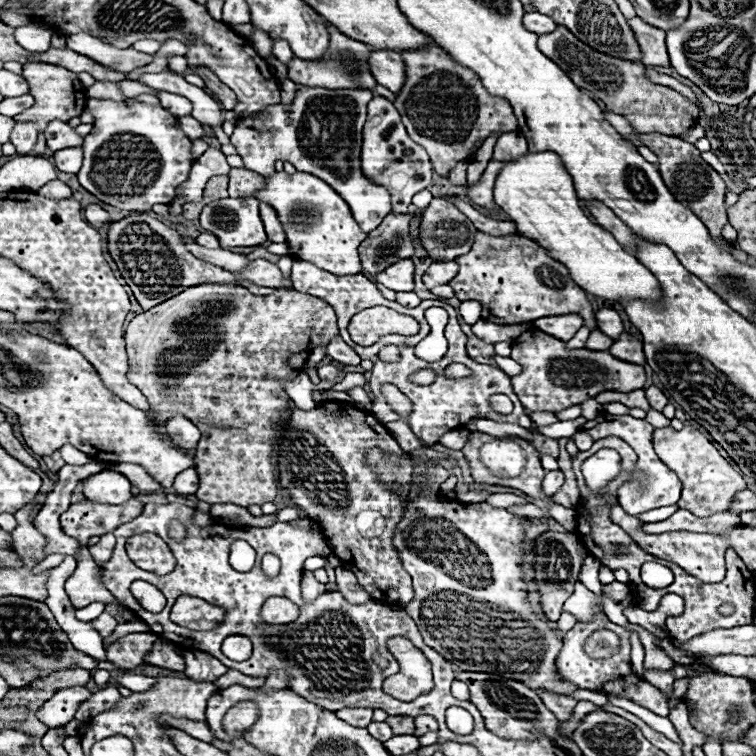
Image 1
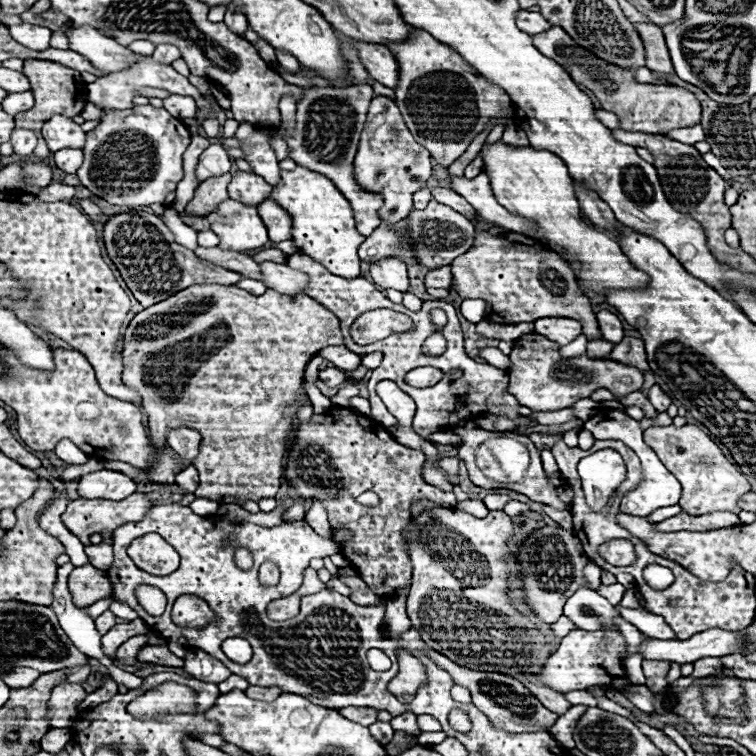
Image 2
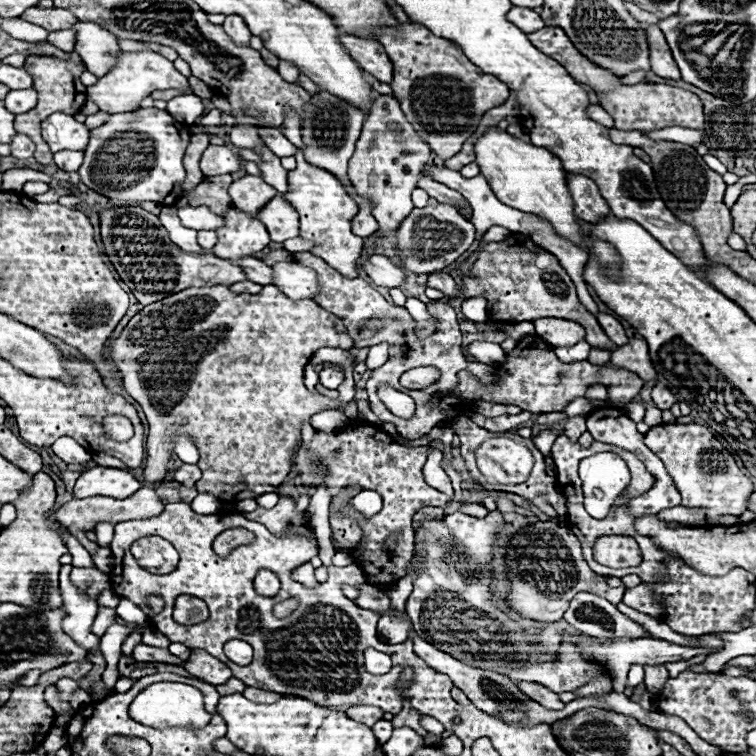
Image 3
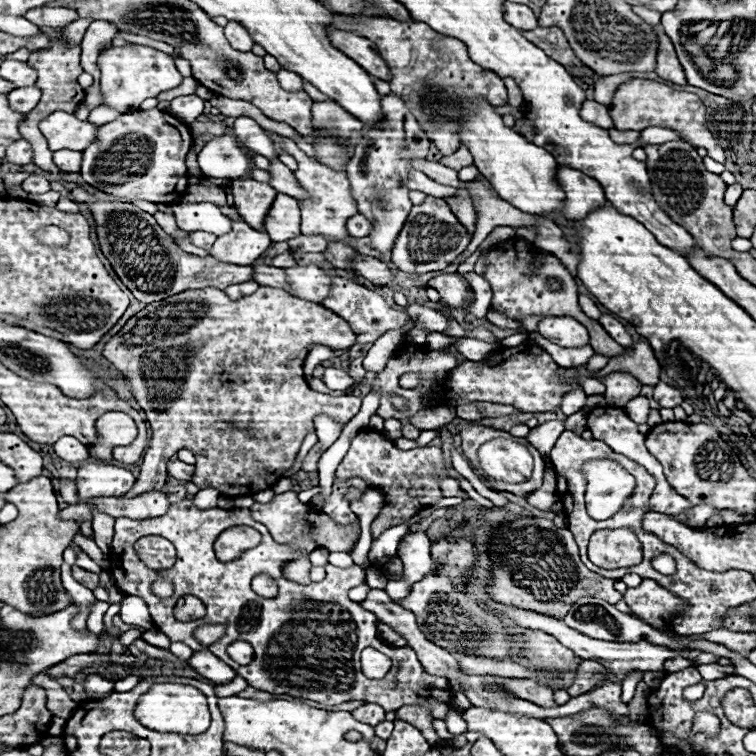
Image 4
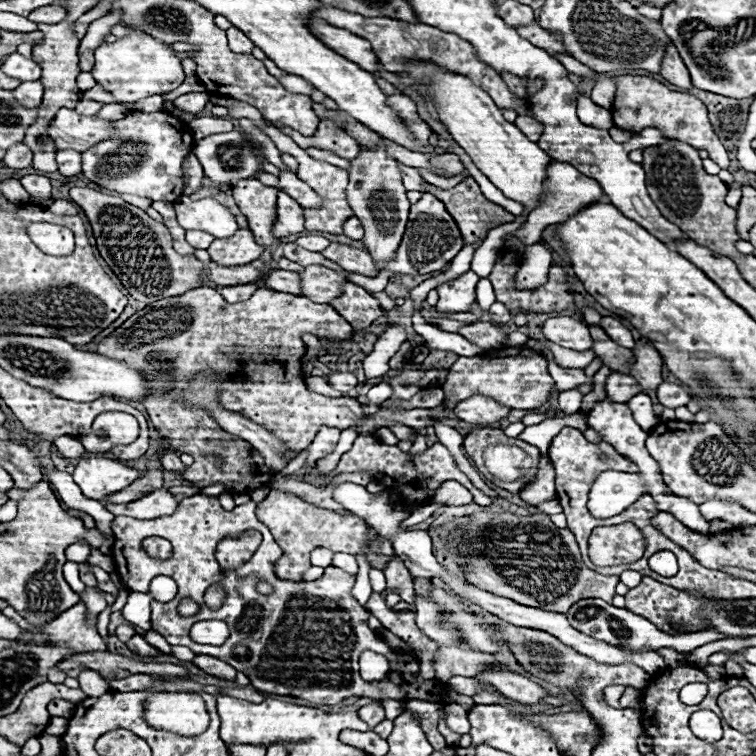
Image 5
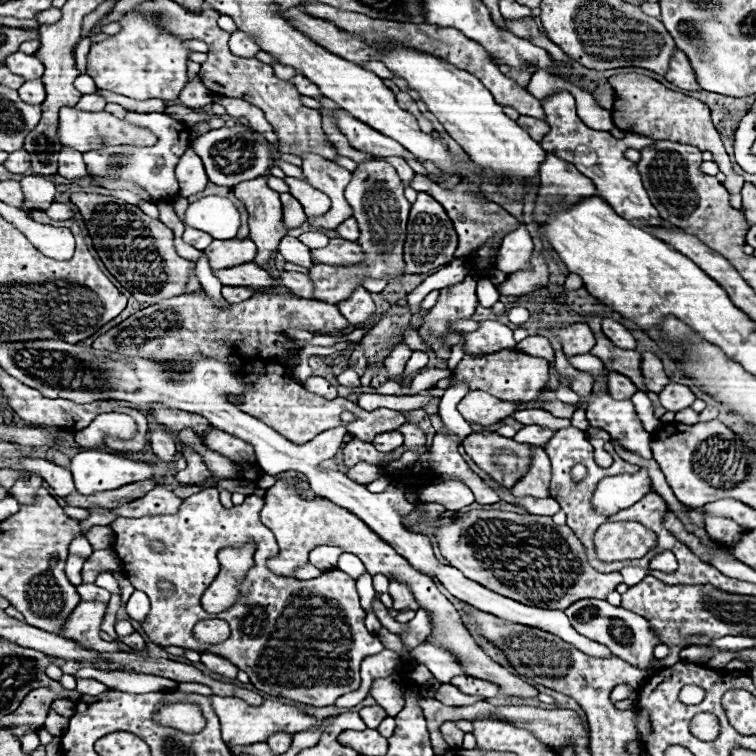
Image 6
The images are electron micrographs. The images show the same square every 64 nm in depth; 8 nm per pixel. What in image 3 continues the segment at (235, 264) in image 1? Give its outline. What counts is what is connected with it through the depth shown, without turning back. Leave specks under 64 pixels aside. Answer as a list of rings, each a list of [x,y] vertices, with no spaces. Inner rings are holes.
[[[246,256],[246,258],[238,258],[238,260],[230,260],[230,262],[236,264],[236,266],[240,266],[246,272],[246,278],[252,280],[252,282],[258,282],[262,286],[266,286],[266,284],[272,282],[272,270],[270,270],[270,266],[266,266],[258,258]]]

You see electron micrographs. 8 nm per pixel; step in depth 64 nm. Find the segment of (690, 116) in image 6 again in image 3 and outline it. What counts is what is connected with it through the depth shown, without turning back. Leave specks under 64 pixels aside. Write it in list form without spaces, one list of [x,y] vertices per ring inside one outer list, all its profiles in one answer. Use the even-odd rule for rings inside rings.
[[[546,26],[538,32],[528,34],[528,38],[538,50],[546,52],[546,56],[558,60],[570,72],[570,76],[574,76],[574,80],[588,84],[598,94],[600,106],[614,116],[616,128],[640,130],[640,132],[662,130],[662,128],[668,128],[668,126],[700,128],[700,130],[704,128],[702,102],[696,94],[682,90],[682,88],[676,88],[676,86],[668,86],[668,84],[650,84],[650,82],[648,84],[622,84],[616,74],[612,74],[606,68],[598,68],[592,60],[586,60],[586,56],[582,56],[574,48],[570,38],[558,26]]]

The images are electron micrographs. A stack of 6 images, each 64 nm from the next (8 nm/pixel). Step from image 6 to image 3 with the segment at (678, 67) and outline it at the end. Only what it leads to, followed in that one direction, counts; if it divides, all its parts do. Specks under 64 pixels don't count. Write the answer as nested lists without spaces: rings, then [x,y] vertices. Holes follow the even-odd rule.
[[[658,24],[646,26],[646,36],[648,36],[648,46],[650,46],[650,68],[662,78],[670,80],[680,80],[680,70],[672,58],[672,52],[666,44],[666,38]]]

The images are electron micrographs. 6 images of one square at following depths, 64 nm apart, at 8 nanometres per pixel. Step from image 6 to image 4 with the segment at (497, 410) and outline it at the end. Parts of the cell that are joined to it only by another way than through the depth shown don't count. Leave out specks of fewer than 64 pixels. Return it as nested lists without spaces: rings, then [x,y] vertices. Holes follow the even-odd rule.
[[[470,402],[466,406],[458,406],[456,408],[456,416],[462,418],[462,420],[468,420],[468,422],[476,422],[478,418],[484,418],[480,412],[478,412],[478,404],[476,402]]]

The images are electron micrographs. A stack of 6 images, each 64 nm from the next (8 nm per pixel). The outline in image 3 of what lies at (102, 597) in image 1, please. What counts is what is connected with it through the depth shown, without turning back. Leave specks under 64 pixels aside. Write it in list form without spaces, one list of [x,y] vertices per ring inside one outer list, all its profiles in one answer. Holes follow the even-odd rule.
[[[72,568],[70,582],[78,590],[86,592],[86,596],[90,596],[90,598],[96,598],[98,594],[102,594],[104,590],[110,588],[108,576],[96,568]]]

